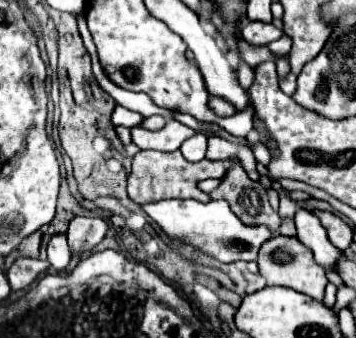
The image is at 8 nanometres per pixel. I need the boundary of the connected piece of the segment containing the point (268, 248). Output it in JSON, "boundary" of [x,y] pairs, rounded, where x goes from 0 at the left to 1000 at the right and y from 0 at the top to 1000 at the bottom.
{"boundary":[[[792,692],[764,698],[764,710],[736,722],[719,775],[725,775],[730,811],[747,822],[753,846],[803,846],[831,864],[865,870],[882,888],[910,888],[910,852],[921,840],[916,799],[888,781],[876,740],[854,734],[854,722],[843,722],[843,710],[831,698],[792,698]]]}

